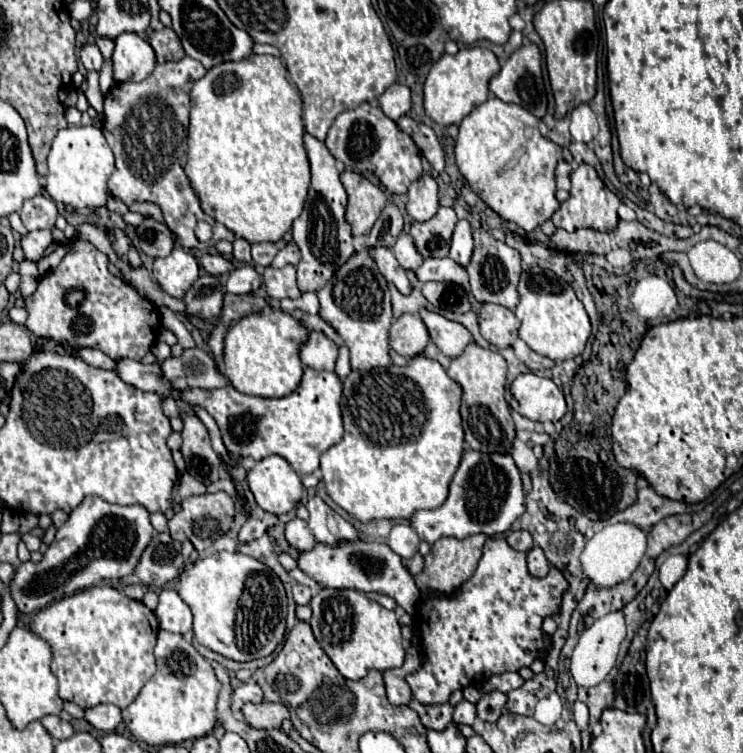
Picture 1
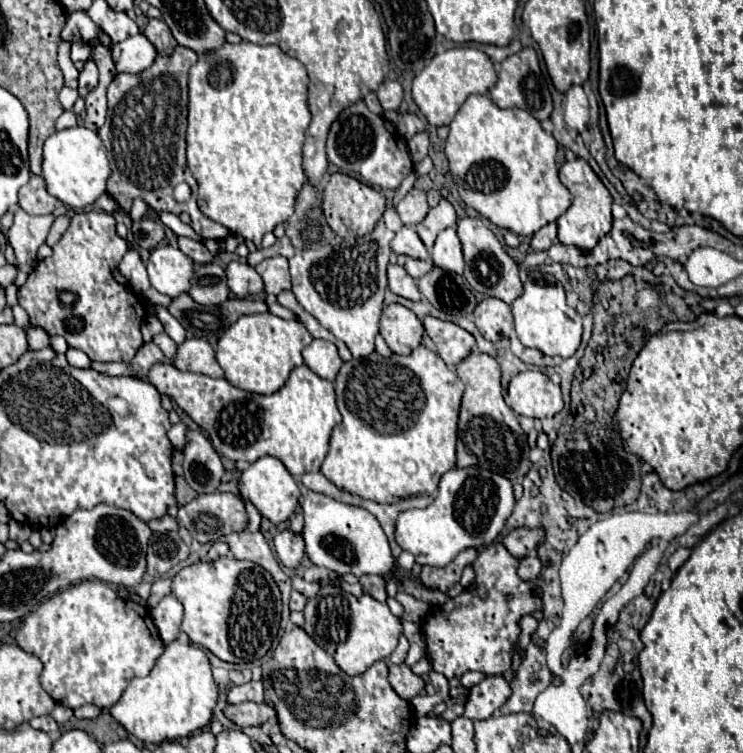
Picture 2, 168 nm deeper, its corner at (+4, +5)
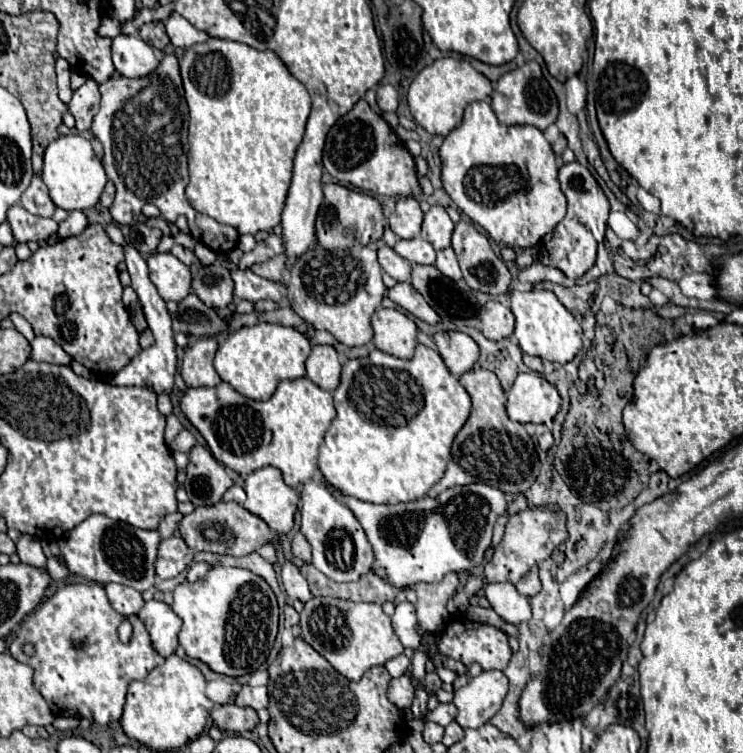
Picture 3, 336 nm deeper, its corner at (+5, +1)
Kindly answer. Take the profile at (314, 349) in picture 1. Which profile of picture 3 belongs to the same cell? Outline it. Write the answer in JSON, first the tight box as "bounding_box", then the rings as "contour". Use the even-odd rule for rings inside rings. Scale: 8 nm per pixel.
{"bounding_box":[305,345,341,393],"contour":[[[313,345],[313,351],[305,363],[307,377],[321,389],[333,393],[341,383],[339,355],[329,345]]]}

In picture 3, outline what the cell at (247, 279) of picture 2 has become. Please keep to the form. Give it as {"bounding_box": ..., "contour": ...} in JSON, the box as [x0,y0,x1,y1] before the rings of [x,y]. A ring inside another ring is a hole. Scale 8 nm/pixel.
{"bounding_box":[231,269,287,303],"contour":[[[233,269],[231,277],[235,281],[235,297],[247,299],[247,301],[261,301],[261,299],[271,299],[275,303],[285,303],[287,297],[287,287],[281,281],[269,281],[263,279],[249,269]]]}

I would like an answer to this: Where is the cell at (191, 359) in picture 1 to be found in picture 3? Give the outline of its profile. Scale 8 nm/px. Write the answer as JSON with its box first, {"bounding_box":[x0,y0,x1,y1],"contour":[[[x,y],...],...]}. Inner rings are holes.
{"bounding_box":[181,337,221,387],"contour":[[[201,337],[195,345],[189,345],[181,363],[181,377],[189,387],[215,387],[221,377],[213,369],[217,353],[217,341],[213,337]]]}

